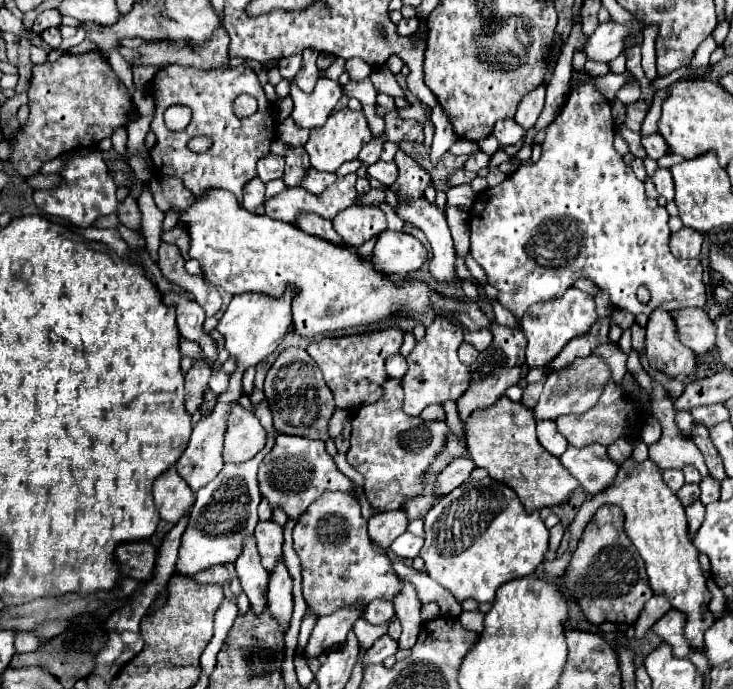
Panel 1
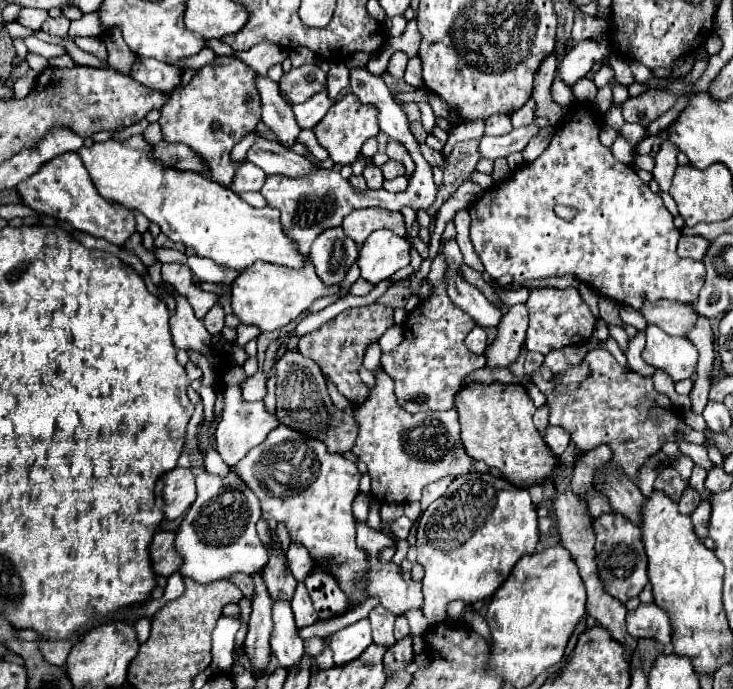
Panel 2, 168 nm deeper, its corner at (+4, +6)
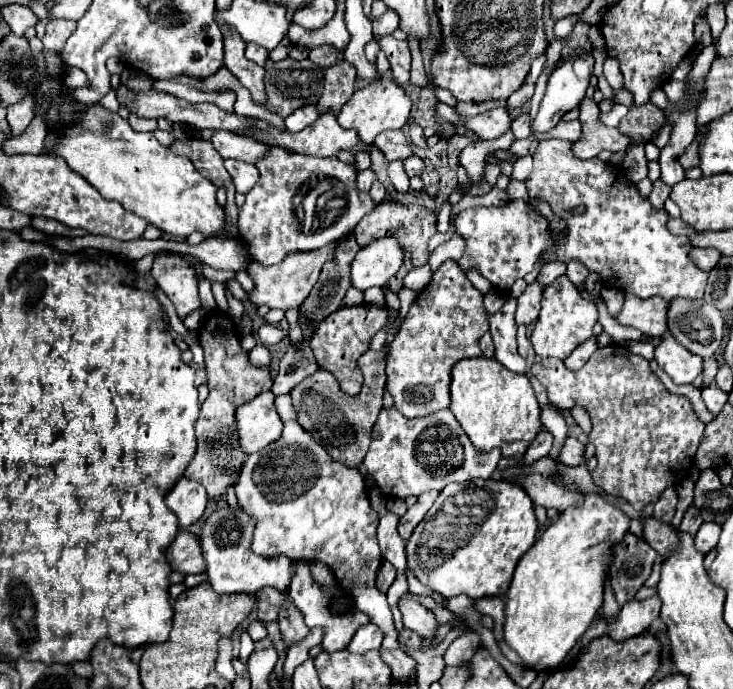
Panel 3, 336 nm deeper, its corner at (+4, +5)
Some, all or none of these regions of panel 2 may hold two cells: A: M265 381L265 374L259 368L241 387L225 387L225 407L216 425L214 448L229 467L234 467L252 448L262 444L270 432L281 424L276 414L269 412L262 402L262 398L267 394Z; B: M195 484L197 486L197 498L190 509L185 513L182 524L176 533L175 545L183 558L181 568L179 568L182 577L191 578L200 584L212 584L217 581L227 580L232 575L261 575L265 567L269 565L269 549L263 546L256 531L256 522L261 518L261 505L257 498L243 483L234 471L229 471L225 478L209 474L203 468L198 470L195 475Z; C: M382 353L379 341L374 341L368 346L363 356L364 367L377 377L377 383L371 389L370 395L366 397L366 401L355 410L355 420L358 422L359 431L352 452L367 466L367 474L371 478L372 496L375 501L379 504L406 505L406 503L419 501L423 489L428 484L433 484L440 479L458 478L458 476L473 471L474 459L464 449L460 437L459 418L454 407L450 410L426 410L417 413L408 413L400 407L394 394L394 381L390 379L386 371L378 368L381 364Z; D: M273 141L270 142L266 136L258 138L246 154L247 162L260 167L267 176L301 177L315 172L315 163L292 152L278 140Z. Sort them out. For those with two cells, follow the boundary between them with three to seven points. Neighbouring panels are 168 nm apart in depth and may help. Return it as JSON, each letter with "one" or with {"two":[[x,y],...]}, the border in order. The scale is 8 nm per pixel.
{"A":{"two":[[241,387],[240,393],[245,400],[261,401]]},"B":"one","C":"one","D":"one"}

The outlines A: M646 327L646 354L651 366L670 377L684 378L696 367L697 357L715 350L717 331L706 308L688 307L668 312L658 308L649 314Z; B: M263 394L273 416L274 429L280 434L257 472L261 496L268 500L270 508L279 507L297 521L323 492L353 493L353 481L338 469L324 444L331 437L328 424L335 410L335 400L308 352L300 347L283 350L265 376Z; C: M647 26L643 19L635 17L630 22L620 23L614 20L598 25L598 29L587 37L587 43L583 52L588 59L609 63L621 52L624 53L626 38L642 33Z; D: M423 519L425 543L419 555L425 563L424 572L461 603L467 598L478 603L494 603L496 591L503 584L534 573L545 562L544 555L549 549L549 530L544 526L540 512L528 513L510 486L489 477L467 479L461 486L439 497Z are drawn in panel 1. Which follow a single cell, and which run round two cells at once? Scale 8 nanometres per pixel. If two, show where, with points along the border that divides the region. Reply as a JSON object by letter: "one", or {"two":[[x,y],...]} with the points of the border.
{"A":{"two":[[670,312],[669,314],[677,329],[679,339],[697,356]]},"B":{"two":[[280,434],[304,435],[311,439],[322,439],[324,441]]},"C":"one","D":"one"}

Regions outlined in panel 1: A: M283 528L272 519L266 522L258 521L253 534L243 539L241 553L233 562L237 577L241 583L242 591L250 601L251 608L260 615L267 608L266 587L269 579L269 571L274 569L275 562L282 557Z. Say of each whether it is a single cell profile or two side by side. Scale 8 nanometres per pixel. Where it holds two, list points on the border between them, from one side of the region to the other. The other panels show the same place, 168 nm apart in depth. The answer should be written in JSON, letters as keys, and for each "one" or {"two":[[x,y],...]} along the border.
{"A":{"two":[[253,534],[260,561],[268,571]]}}

